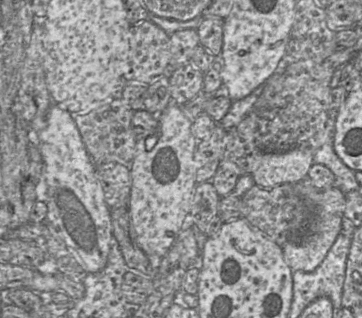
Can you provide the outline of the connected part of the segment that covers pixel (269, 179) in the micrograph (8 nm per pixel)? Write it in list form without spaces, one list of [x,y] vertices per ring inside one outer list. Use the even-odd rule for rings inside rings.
[[[293,148],[285,152],[266,152],[252,177],[254,183],[263,188],[282,184],[295,184],[308,180],[308,172],[314,164],[315,151],[309,148]]]

